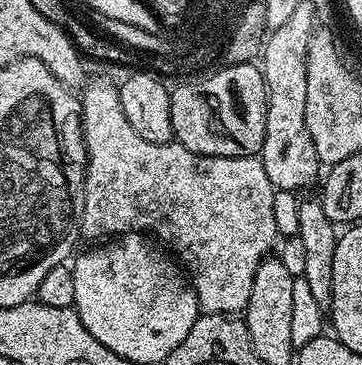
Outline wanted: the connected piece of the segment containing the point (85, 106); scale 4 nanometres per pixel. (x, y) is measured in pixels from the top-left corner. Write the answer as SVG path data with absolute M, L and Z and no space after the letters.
M103 80L89 84L82 89L83 96L81 92L87 177L83 183L85 202L83 216L79 219L80 233L86 239L88 236L91 242L128 232L150 234L162 241L185 269L204 313L242 313L253 290L253 274L257 274L257 266L261 266L261 262L267 259L277 244L273 222L273 198L277 189L269 182L269 174L265 174L262 159L254 156L198 156L178 142L145 142L145 138L141 138L141 134L129 126L125 110L121 110L118 87L114 83L106 84Z

